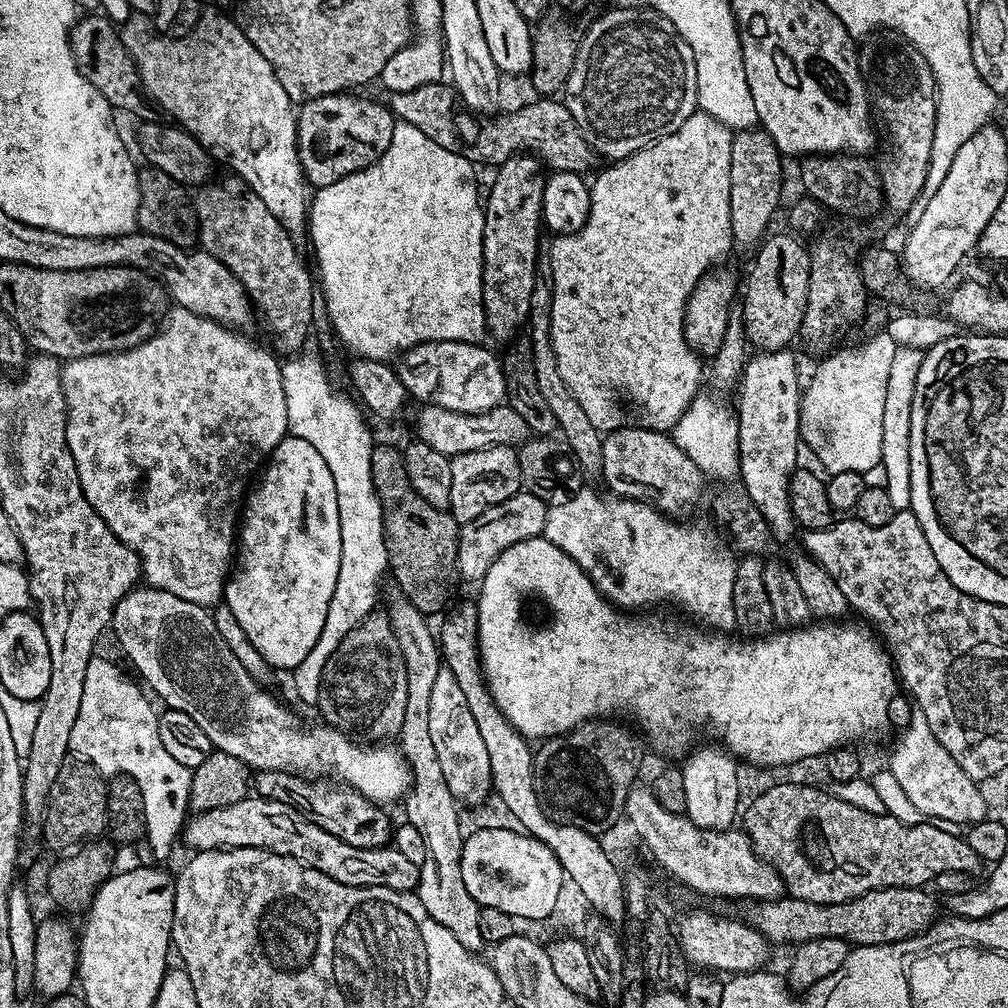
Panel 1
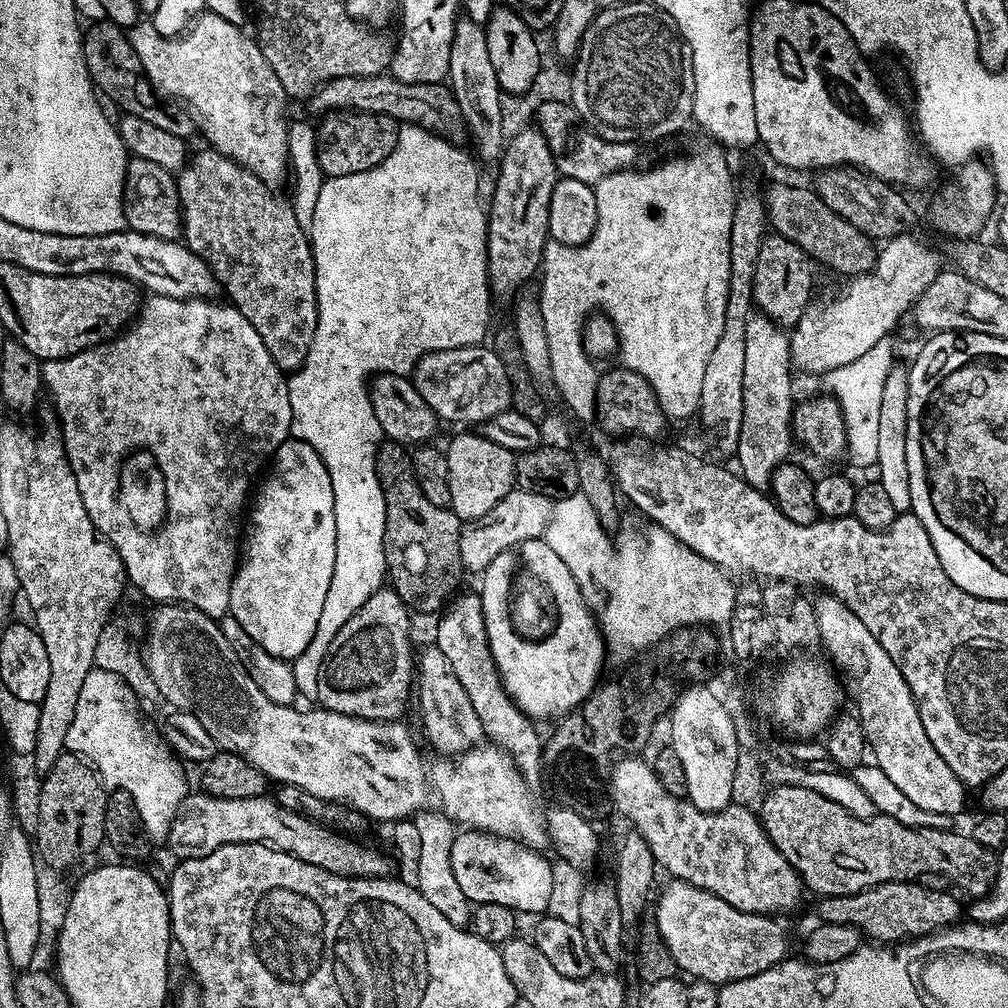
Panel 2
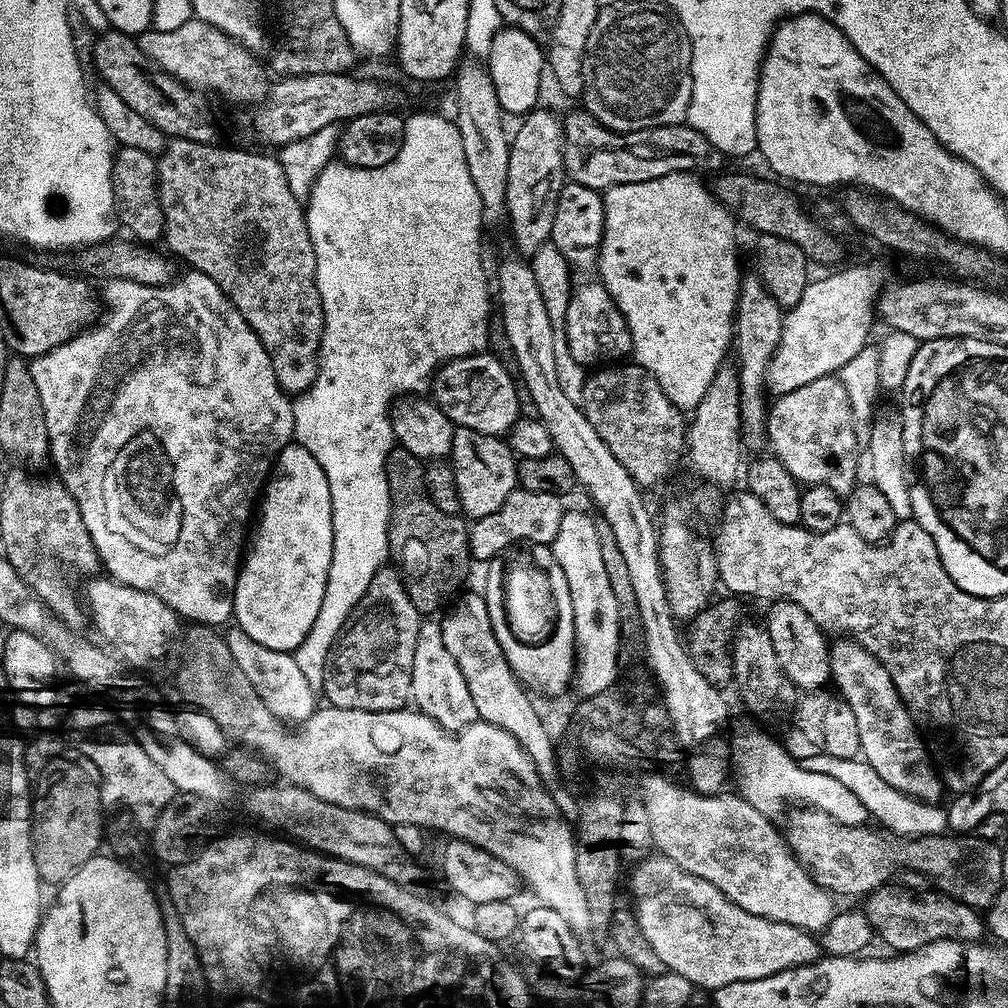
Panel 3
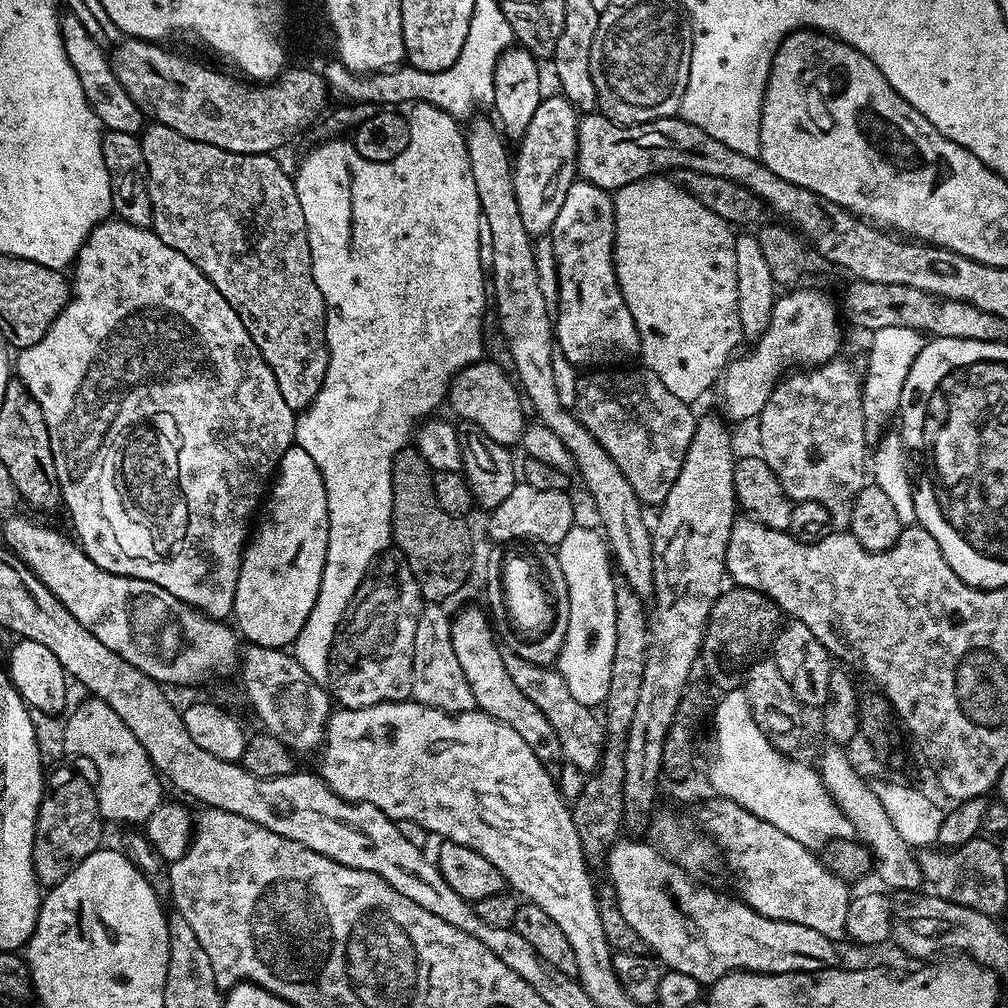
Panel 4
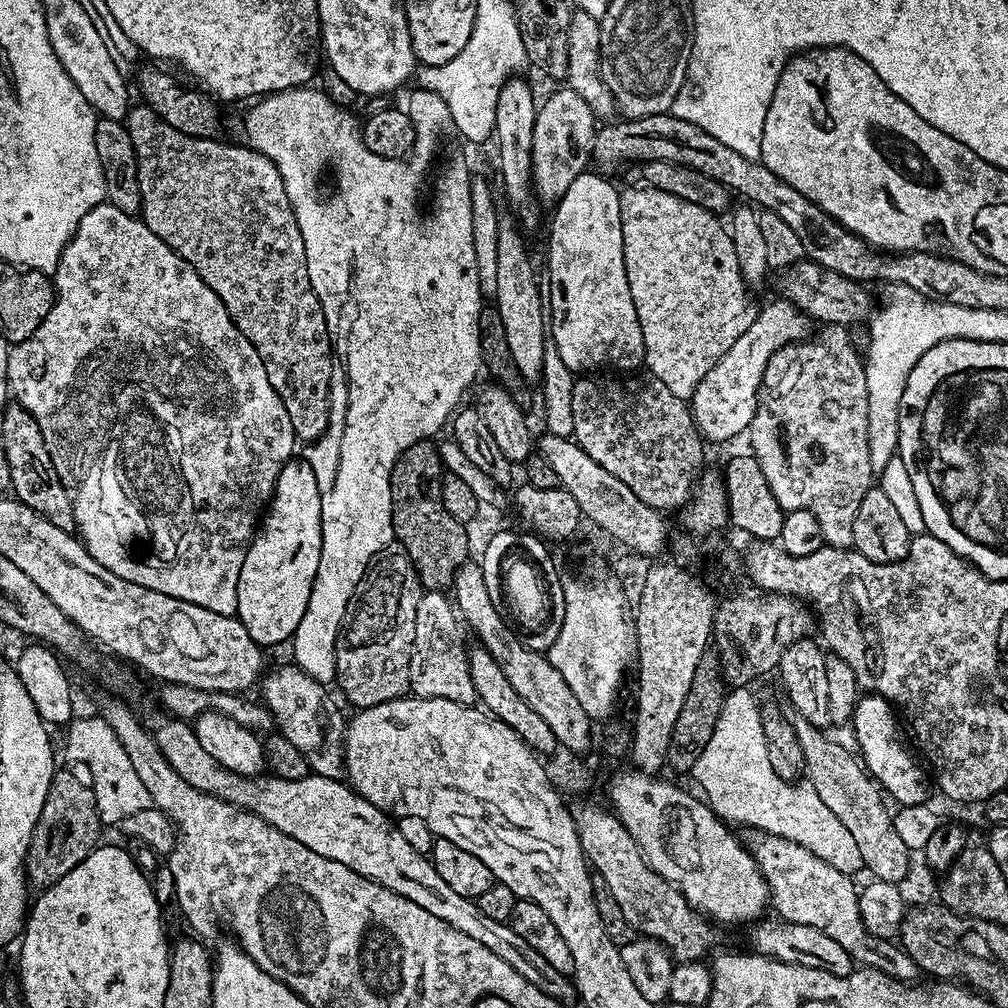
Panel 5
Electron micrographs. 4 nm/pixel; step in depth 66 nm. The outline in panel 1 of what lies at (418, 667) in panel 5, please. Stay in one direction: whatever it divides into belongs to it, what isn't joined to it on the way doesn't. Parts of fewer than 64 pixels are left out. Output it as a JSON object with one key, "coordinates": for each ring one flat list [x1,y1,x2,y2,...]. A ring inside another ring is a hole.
{"coordinates":[[441,667,430,689,430,738,434,741,434,754,442,765,442,775,446,777,446,786,458,802,480,804,490,796,490,761,482,742,477,723,470,714,466,695,462,694,457,679,447,667]]}

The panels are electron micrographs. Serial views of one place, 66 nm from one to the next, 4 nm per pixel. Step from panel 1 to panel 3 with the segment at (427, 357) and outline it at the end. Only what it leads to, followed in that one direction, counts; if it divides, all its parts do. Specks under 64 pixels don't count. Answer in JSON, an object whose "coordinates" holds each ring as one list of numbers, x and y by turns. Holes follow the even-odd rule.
{"coordinates":[[487,351,450,360,440,365,430,381,431,399,436,401,453,424,478,430,482,434,503,437,522,415,516,393,517,381,513,373,508,373,504,368,507,368,505,361,497,360]]}

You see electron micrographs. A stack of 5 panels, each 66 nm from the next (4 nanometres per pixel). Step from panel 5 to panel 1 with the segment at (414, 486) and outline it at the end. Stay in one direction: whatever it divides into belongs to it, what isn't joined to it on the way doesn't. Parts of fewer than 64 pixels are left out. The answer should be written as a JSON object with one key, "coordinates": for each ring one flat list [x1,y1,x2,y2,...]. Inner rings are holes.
{"coordinates":[[377,443,370,454,370,474,384,515,388,568,400,587,397,588,399,595,406,597,419,612,443,613,458,585,456,563,460,525,451,512,430,506,430,502,410,486,410,474,406,474,404,454,399,447]]}

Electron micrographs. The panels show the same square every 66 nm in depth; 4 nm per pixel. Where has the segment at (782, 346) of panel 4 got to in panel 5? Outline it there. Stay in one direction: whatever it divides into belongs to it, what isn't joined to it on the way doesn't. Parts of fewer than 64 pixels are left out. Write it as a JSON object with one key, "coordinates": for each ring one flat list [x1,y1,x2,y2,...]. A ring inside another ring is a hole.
{"coordinates":[[783,298,775,299,761,312,757,311,753,315,750,326,742,334,742,338,738,338,738,342,734,342,734,346,730,346,730,350,722,354,720,361,692,391,690,397,692,417,696,429,700,431,705,441,732,440,743,432,745,435,752,426,756,393,760,391,766,362,770,362,770,358,775,352,782,350,782,346,809,339,811,332,808,331,814,327,809,316,800,312,790,301]]}

